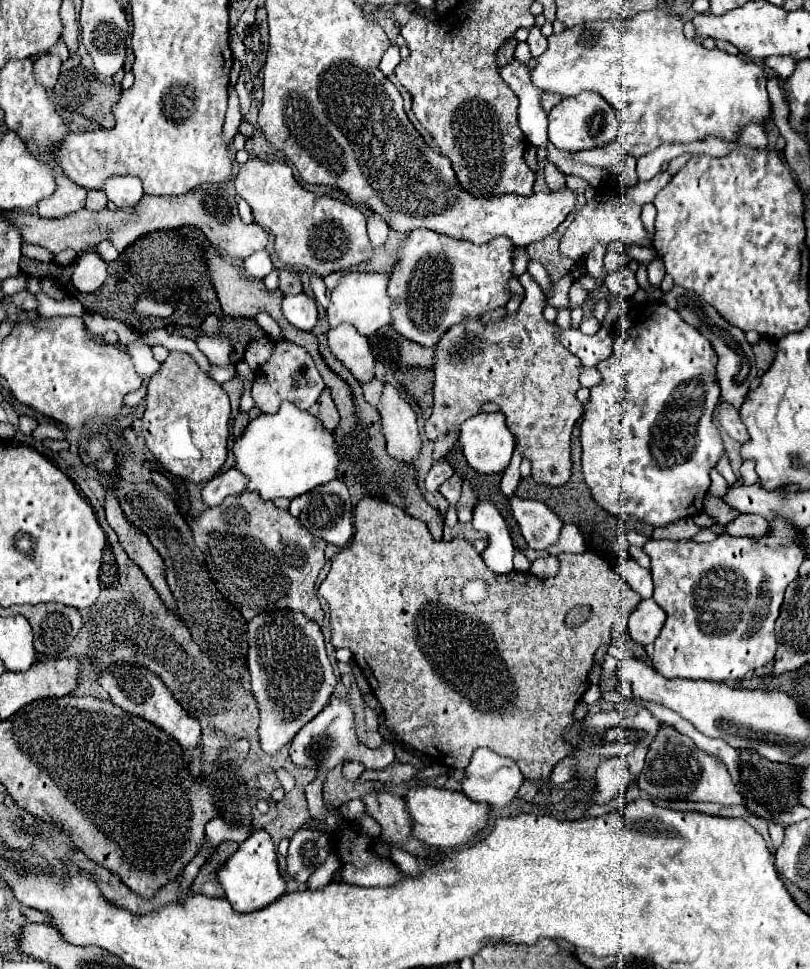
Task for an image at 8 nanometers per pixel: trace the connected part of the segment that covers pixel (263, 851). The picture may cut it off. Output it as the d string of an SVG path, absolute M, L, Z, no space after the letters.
M265 828L253 830L253 834L239 846L239 850L227 860L227 864L219 870L219 882L225 890L225 898L237 912L253 912L269 906L279 896L283 896L287 888L287 880L279 872L277 850Z

